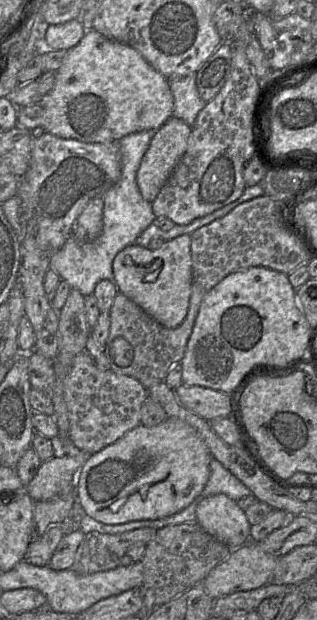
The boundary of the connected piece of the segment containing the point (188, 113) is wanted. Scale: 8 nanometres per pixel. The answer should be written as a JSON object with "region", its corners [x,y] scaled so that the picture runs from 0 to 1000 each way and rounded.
{"region":[[[618,118],[558,127],[530,127],[530,131],[549,160],[546,189],[577,194],[606,205],[625,182],[656,166],[628,155]]]}

